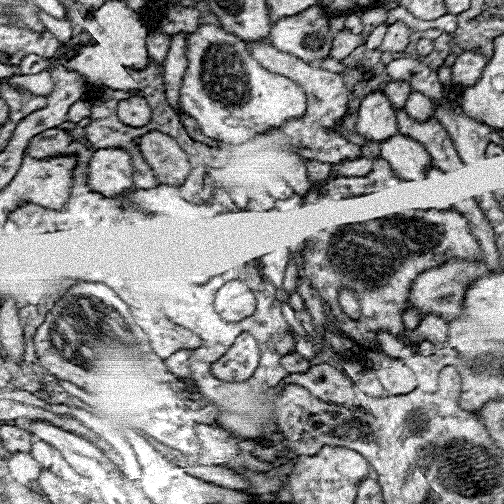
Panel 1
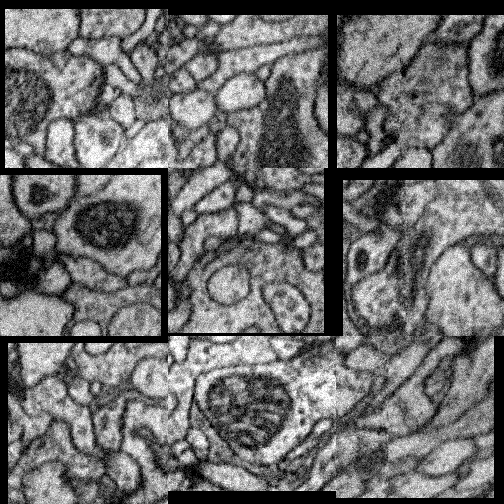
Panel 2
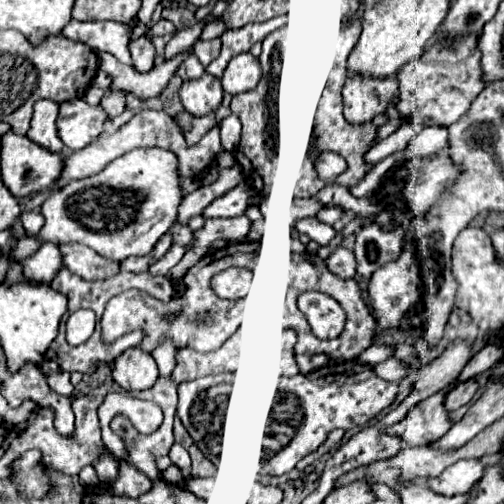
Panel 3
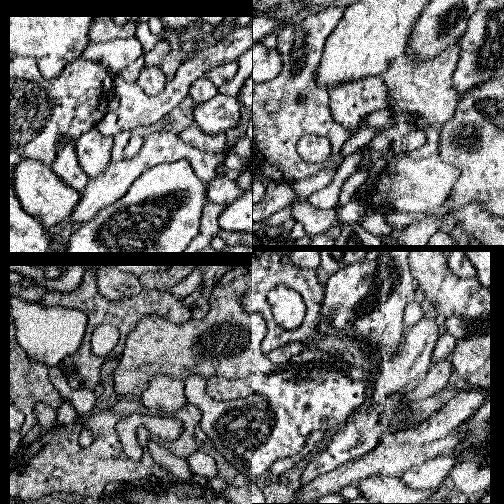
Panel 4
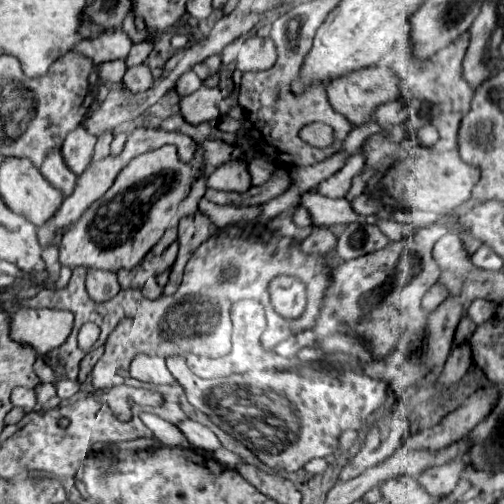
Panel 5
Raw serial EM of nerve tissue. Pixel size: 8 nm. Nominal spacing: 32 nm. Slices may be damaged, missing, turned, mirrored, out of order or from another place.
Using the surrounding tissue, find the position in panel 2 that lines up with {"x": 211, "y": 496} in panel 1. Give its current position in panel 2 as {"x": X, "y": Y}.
{"x": 418, "y": 382}

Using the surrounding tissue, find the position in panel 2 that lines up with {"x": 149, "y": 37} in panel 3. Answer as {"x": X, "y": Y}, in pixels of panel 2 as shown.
{"x": 152, "y": 49}

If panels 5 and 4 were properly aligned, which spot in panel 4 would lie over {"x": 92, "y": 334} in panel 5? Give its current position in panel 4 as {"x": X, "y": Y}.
{"x": 110, "y": 337}

